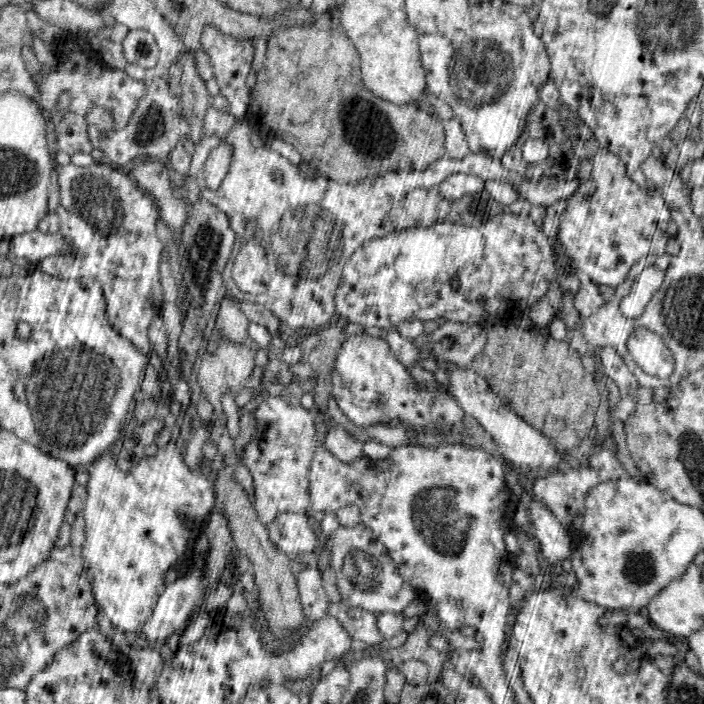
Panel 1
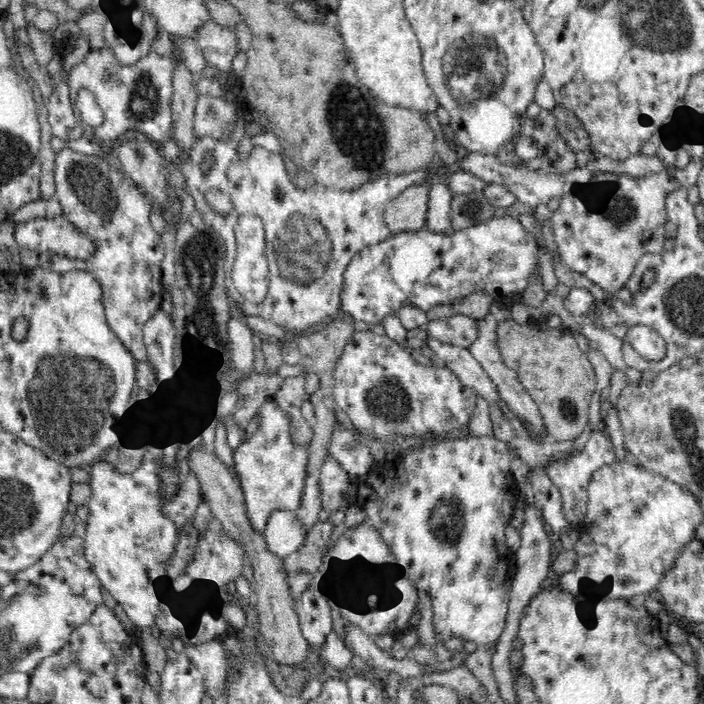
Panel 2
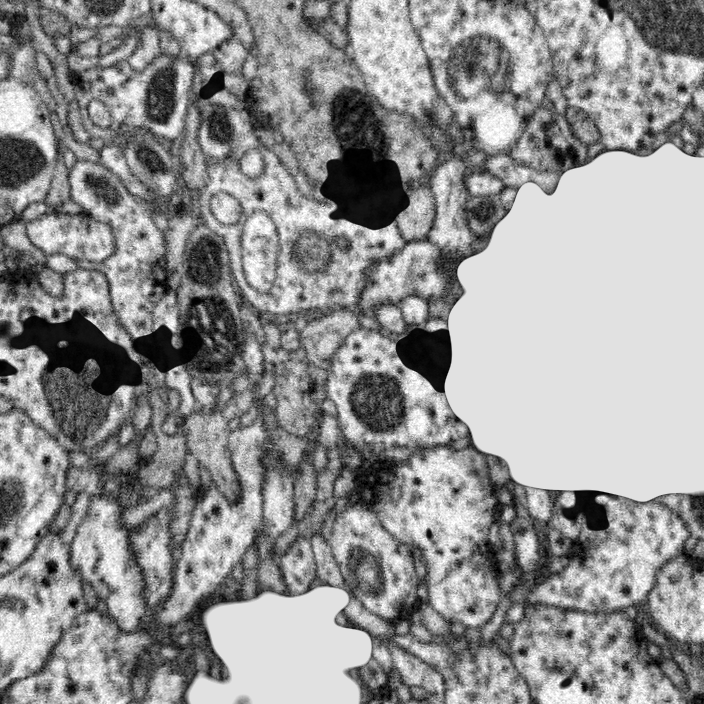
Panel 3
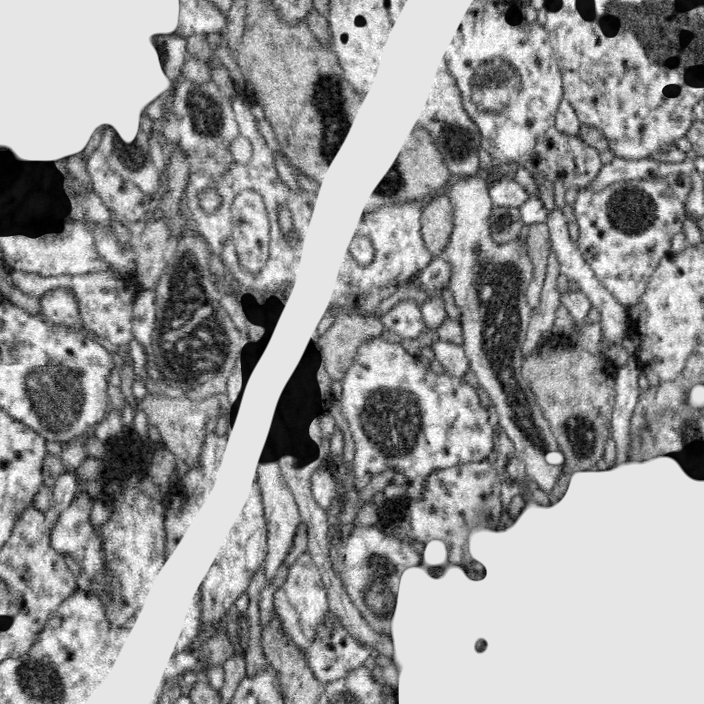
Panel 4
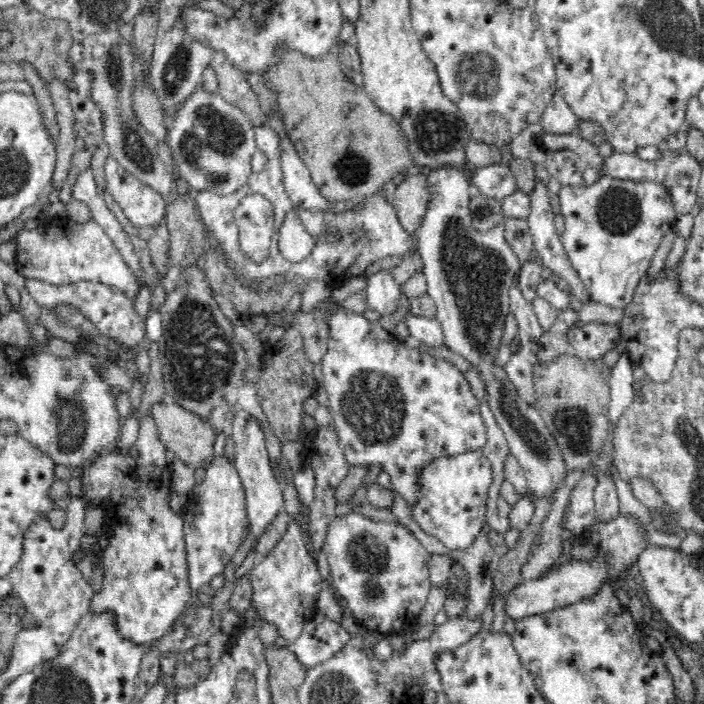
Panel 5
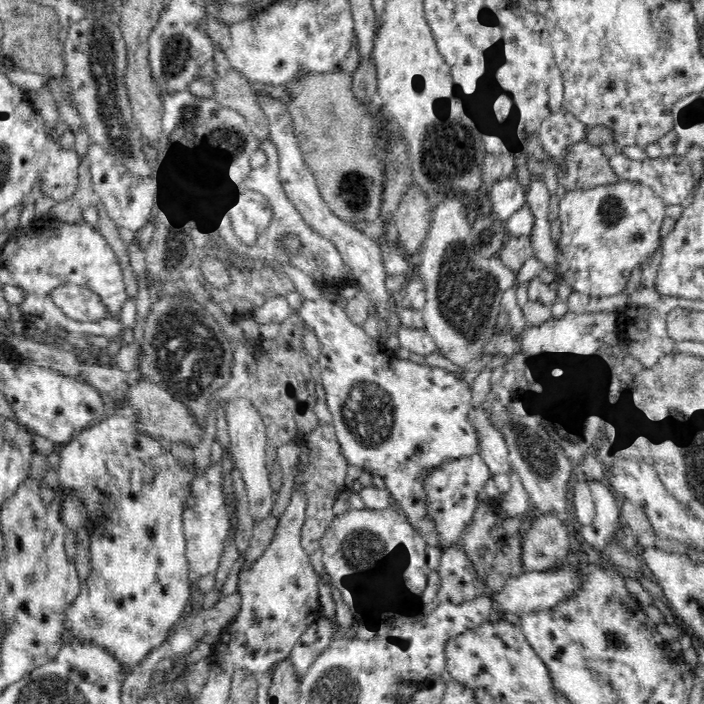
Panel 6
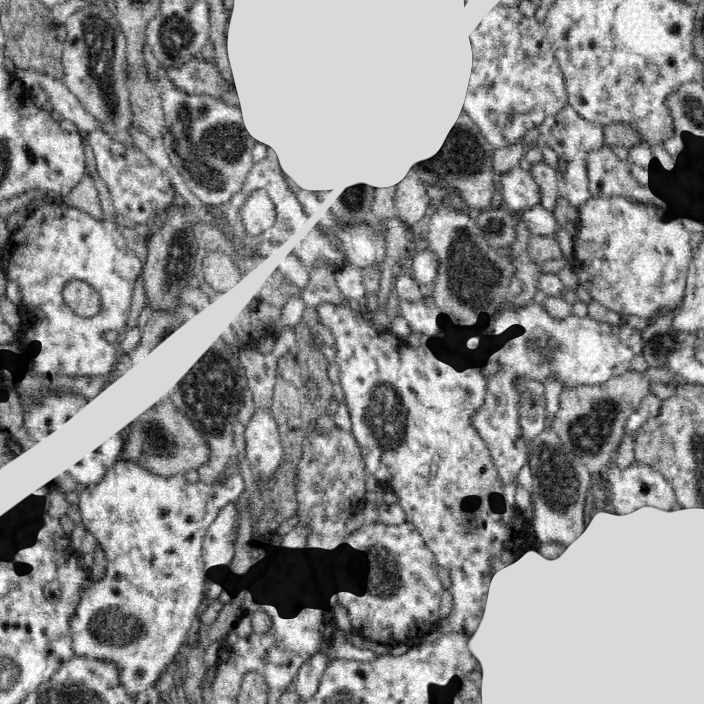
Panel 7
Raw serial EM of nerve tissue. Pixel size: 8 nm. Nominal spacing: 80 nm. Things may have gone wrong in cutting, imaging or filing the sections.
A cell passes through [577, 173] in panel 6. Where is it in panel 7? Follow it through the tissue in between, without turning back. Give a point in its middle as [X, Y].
[609, 174]

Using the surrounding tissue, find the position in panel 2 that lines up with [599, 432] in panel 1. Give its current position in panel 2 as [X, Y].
[596, 415]

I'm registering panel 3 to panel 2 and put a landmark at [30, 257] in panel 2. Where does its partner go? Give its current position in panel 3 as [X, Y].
[41, 253]

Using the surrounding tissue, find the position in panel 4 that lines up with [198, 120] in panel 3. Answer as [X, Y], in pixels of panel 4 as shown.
[182, 106]

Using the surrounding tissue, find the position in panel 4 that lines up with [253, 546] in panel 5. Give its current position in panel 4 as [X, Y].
[267, 563]

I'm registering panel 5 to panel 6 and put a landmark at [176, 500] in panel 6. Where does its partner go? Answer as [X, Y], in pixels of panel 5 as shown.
[180, 507]

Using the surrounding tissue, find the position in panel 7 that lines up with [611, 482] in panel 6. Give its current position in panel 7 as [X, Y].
[623, 500]

